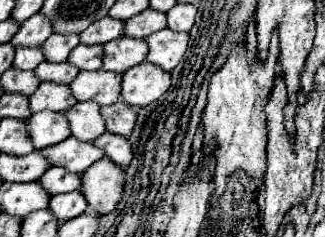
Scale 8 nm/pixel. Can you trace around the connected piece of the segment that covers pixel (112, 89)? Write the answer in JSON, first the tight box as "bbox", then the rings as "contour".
{"bbox":[72,70,120,106],"contour":[[[96,70],[96,72],[80,72],[72,84],[72,96],[78,102],[98,102],[100,106],[106,104],[114,104],[118,102],[118,94],[120,94],[120,74],[114,72],[106,72],[106,70]]]}

